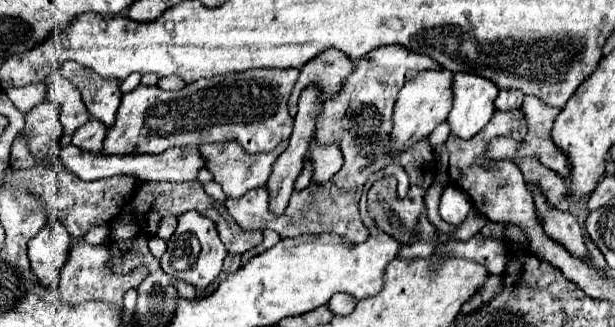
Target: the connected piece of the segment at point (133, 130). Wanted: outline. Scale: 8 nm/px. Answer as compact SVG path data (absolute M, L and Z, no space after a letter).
M260 68L228 76L212 76L188 84L180 92L138 86L122 96L116 122L104 138L102 154L162 154L174 146L200 146L236 140L246 152L270 152L292 134L288 98L298 68Z

